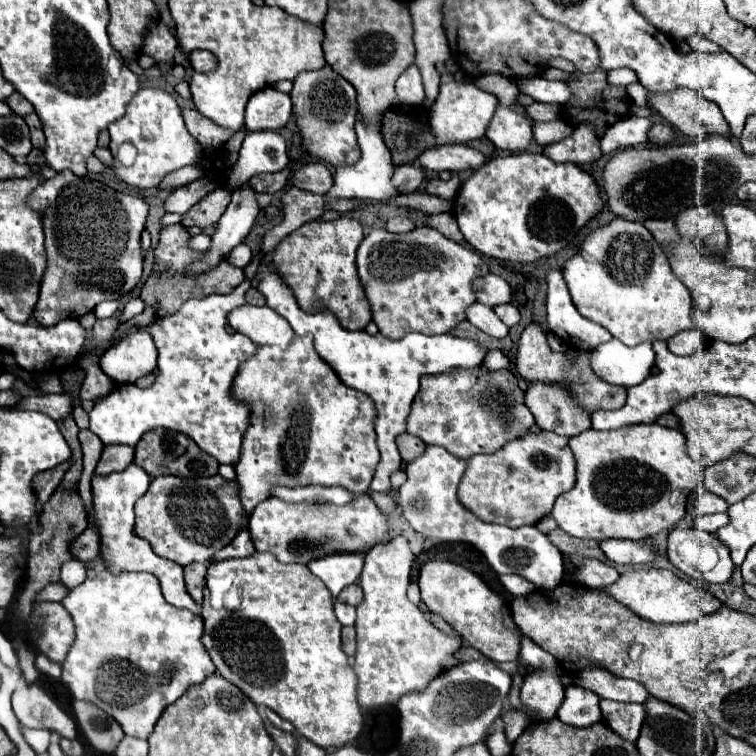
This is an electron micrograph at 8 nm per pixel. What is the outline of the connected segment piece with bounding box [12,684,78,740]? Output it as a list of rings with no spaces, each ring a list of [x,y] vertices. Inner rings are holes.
[[[22,684],[12,696],[12,706],[26,728],[46,728],[68,740],[78,736],[76,722],[38,684]]]

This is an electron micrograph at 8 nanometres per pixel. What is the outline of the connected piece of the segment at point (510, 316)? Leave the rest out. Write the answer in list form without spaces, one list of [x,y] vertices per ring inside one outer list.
[[[502,304],[502,306],[496,306],[494,312],[498,314],[498,318],[506,324],[506,326],[516,326],[520,322],[520,312],[512,306],[512,304]]]

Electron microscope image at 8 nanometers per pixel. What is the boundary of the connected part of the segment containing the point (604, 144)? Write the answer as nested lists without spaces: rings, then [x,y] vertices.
[[[638,116],[624,118],[620,120],[620,124],[614,124],[612,128],[608,128],[608,134],[600,140],[600,148],[604,154],[610,154],[618,148],[646,144],[650,128],[652,128],[652,122],[648,118],[638,118]]]

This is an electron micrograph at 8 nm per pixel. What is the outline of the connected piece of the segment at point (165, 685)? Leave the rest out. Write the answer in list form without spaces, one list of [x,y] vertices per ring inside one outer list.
[[[102,570],[72,588],[62,604],[76,624],[76,640],[62,664],[62,682],[76,700],[88,700],[112,716],[128,736],[148,738],[166,706],[174,704],[190,686],[204,682],[216,672],[202,644],[202,618],[168,604],[158,578],[148,572],[112,574]]]

